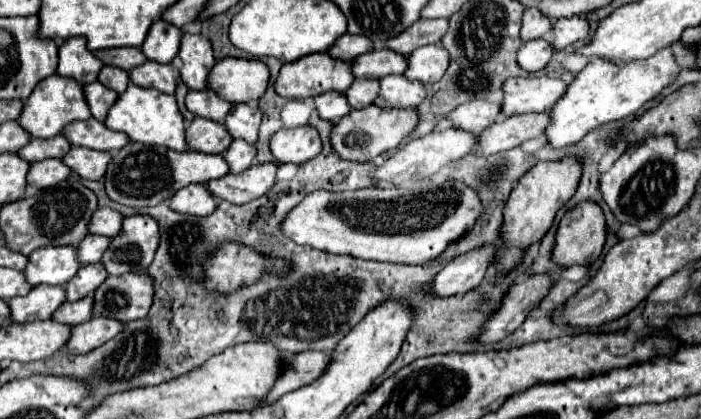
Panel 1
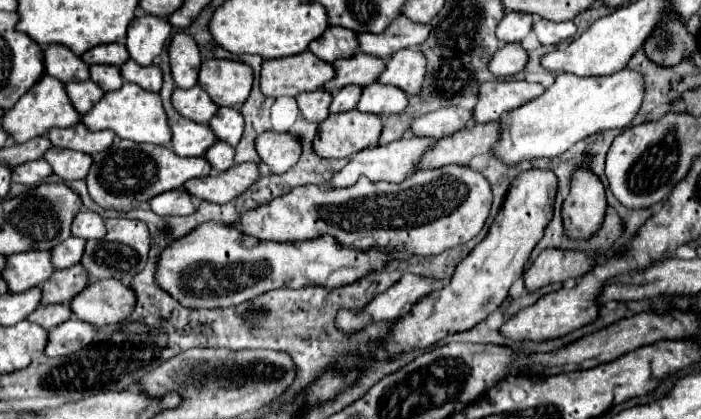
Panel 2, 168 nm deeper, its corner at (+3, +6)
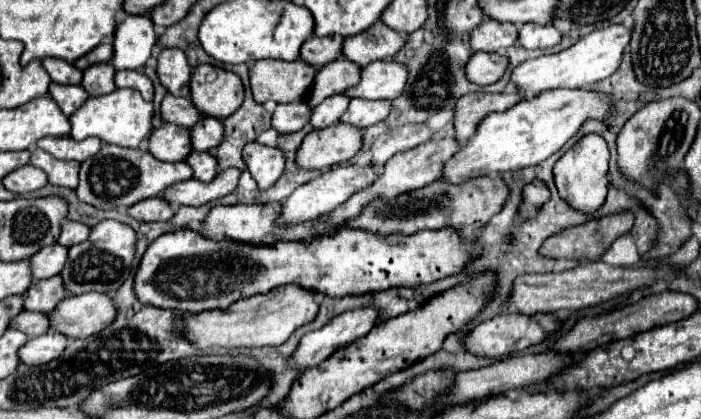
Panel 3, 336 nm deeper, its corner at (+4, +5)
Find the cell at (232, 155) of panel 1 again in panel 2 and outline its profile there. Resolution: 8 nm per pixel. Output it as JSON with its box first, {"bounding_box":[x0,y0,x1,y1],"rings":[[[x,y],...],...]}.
{"bounding_box":[204,142,234,172],"rings":[[[214,142],[206,152],[204,158],[212,166],[214,172],[224,172],[234,164],[234,148],[226,142]]]}

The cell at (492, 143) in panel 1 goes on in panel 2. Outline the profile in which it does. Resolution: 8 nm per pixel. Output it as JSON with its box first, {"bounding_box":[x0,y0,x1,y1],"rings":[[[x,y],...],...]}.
{"bounding_box":[416,122,500,170],"rings":[[[498,122],[488,124],[470,124],[464,130],[458,130],[450,138],[440,138],[430,146],[418,164],[416,170],[422,168],[440,168],[448,164],[468,164],[474,156],[490,152],[492,144],[496,144],[496,138],[500,134]]]}

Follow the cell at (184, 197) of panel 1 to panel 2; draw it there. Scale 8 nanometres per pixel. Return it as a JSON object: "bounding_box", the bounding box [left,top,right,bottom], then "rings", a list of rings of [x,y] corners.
{"bounding_box":[148,190,196,216],"rings":[[[170,190],[168,194],[160,194],[148,202],[154,214],[160,216],[188,216],[196,210],[196,204],[192,202],[192,196],[188,196],[186,190]]]}

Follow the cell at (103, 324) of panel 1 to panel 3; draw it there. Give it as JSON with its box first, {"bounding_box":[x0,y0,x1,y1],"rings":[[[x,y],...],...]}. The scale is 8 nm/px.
{"bounding_box":[19,331,69,365],"rings":[[[49,331],[47,335],[27,341],[19,349],[19,359],[21,359],[21,363],[27,363],[27,365],[43,365],[43,363],[49,363],[49,361],[57,359],[59,355],[63,355],[67,343],[69,343],[67,335],[63,335],[59,331]]]}

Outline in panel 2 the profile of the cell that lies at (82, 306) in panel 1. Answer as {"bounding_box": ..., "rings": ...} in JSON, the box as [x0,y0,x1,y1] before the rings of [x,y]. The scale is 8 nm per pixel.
{"bounding_box":[26,304,72,330],"rings":[[[52,304],[52,306],[36,308],[26,320],[32,320],[32,322],[44,326],[44,330],[52,330],[58,324],[66,322],[68,318],[72,318],[72,310],[68,304]]]}

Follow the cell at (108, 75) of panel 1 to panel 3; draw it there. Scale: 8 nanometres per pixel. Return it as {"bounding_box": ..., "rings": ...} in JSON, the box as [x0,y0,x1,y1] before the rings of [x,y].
{"bounding_box":[81,63,115,95],"rings":[[[97,63],[91,65],[83,71],[83,81],[81,85],[85,87],[85,91],[89,95],[107,95],[111,91],[115,91],[115,81],[113,81],[113,65],[109,63]]]}

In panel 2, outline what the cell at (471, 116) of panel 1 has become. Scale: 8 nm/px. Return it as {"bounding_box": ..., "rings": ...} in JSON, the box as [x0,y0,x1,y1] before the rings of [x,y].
{"bounding_box":[410,106,472,138],"rings":[[[450,106],[450,108],[440,108],[436,112],[424,114],[420,118],[416,118],[410,126],[414,136],[422,136],[422,138],[446,138],[454,132],[458,132],[460,128],[466,126],[466,122],[472,120],[472,112],[458,108],[458,106]]]}

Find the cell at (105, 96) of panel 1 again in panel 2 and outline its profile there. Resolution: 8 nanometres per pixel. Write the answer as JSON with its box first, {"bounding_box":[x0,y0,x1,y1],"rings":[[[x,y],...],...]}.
{"bounding_box":[64,80,104,114],"rings":[[[92,80],[68,82],[64,84],[64,90],[68,92],[68,98],[78,114],[86,114],[104,96],[104,92]]]}

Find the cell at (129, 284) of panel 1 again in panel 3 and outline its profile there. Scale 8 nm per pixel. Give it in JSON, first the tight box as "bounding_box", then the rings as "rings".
{"bounding_box":[49,293,117,339],"rings":[[[83,293],[65,297],[59,307],[49,313],[51,327],[73,339],[85,339],[101,333],[117,319],[117,305],[107,293]]]}

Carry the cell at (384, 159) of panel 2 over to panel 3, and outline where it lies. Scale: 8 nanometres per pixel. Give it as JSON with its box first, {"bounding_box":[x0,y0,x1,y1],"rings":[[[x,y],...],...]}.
{"bounding_box":[277,163,379,225],"rings":[[[367,163],[367,165],[339,165],[339,167],[333,167],[333,169],[325,171],[321,177],[297,187],[289,195],[289,199],[283,203],[283,213],[281,213],[277,223],[279,225],[301,223],[301,221],[307,221],[307,219],[317,219],[317,215],[327,215],[327,213],[335,211],[335,207],[345,203],[357,191],[363,191],[363,189],[371,187],[371,183],[377,177],[379,177],[379,171],[371,163]]]}

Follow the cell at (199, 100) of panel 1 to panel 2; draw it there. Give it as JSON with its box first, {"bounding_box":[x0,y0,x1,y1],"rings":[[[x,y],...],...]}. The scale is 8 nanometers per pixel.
{"bounding_box":[172,86,218,124],"rings":[[[194,86],[190,90],[176,88],[172,94],[172,106],[176,108],[176,112],[180,116],[184,116],[192,122],[200,122],[200,124],[208,124],[208,120],[218,110],[218,106],[212,102],[212,98],[200,86]]]}

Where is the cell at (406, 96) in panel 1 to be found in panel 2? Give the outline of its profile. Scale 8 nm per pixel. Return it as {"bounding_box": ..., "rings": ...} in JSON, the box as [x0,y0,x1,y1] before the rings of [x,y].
{"bounding_box":[356,82,408,116],"rings":[[[374,82],[362,88],[362,96],[356,110],[366,114],[376,114],[376,116],[382,116],[382,114],[390,116],[390,114],[402,112],[406,104],[408,104],[408,94],[404,94],[396,86],[384,86]]]}

